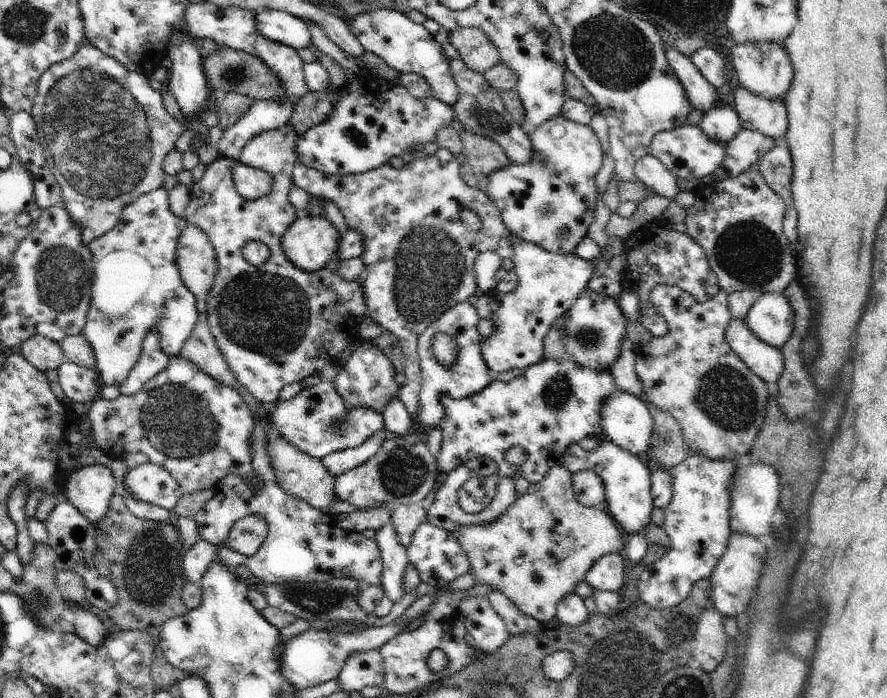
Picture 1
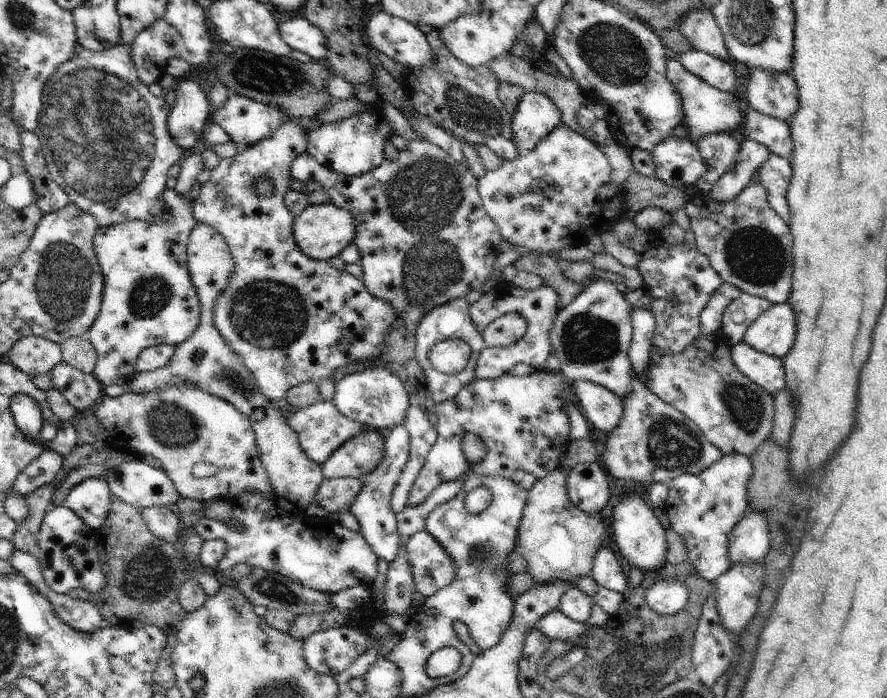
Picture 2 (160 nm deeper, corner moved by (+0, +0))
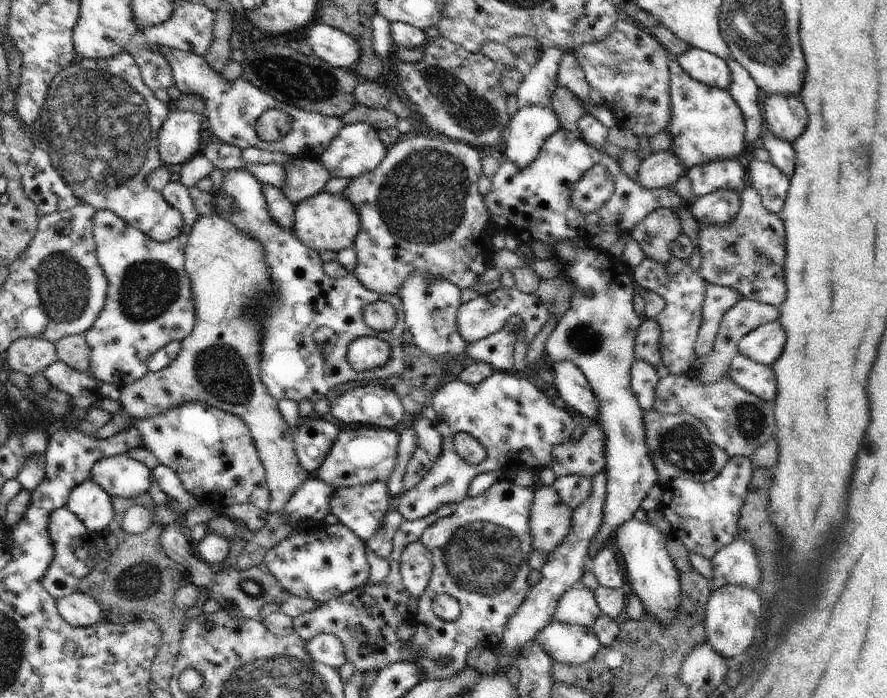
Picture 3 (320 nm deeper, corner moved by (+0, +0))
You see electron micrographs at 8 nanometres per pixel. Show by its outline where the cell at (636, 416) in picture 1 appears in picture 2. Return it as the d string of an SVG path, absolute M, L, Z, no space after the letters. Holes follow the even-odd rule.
M586 380L572 381L572 388L576 394L576 405L594 428L606 434L618 428L624 416L625 404L622 404L616 392Z

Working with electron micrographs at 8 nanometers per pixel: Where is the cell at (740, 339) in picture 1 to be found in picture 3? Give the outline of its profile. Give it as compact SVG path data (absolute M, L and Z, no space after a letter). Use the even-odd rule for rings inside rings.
M738 354L730 364L729 376L745 392L757 398L774 400L776 396L776 376L772 374L770 366L764 366Z

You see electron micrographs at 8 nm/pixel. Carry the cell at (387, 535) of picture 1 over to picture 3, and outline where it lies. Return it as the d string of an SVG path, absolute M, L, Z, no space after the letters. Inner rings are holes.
M380 481L370 485L336 487L329 501L331 514L364 542L381 528L389 505L386 482Z

